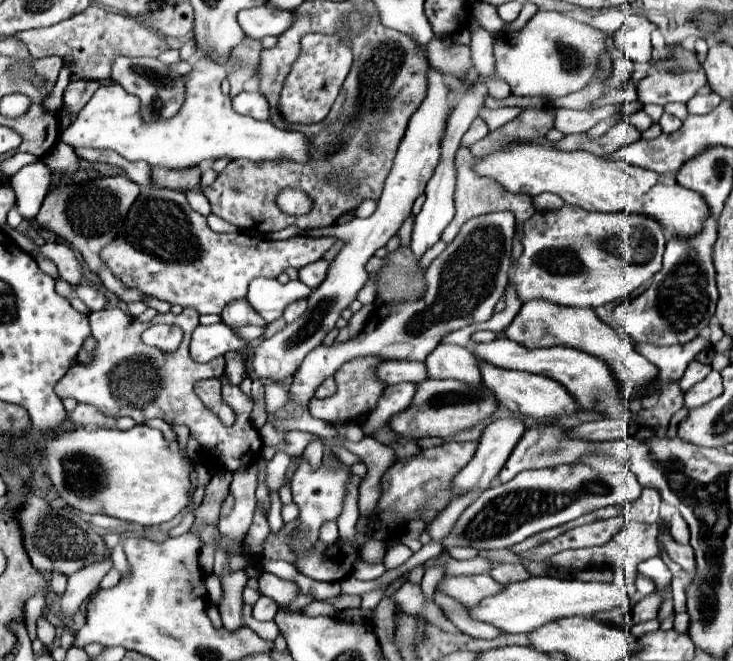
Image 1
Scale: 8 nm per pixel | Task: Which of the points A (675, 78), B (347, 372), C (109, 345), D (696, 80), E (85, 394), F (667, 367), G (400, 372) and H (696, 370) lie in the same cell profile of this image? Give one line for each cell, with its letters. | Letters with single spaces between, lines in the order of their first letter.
A D
B
C E
F
G
H

